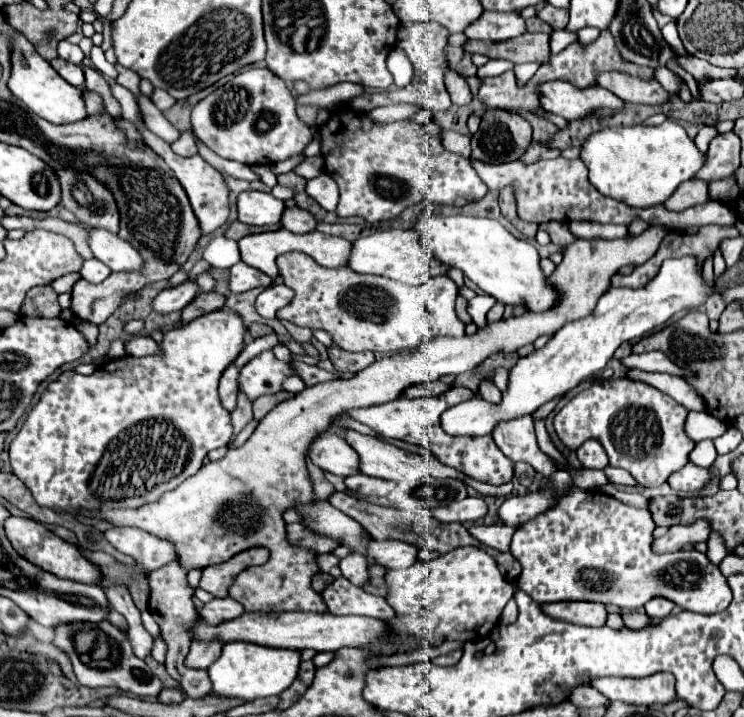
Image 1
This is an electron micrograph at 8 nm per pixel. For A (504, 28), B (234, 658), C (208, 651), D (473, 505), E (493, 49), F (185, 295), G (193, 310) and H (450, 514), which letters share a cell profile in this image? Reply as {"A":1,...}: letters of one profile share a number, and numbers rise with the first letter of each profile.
{"A":1,"B":2,"C":3,"D":4,"E":5,"F":6,"G":7,"H":4}

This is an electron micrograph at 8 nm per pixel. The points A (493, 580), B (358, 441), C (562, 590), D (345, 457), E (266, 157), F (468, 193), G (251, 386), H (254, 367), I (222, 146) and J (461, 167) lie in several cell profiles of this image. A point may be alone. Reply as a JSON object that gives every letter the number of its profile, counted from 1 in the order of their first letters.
{"A":1,"B":2,"C":3,"D":4,"E":5,"F":6,"G":7,"H":7,"I":5,"J":6}

